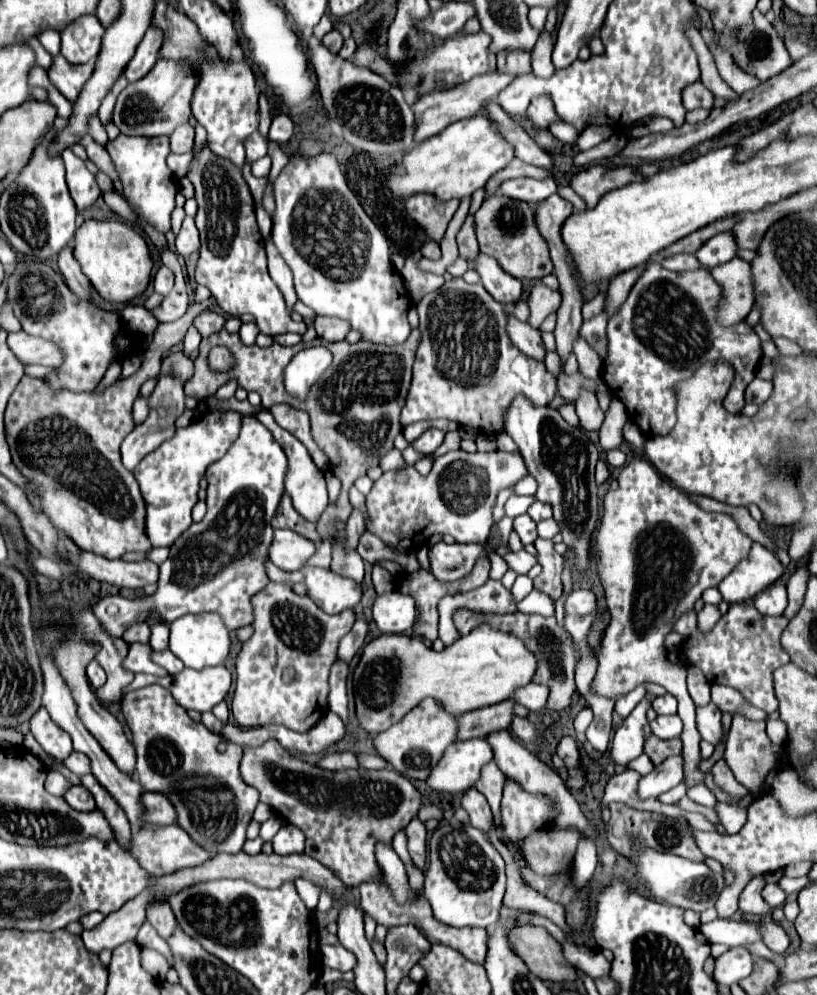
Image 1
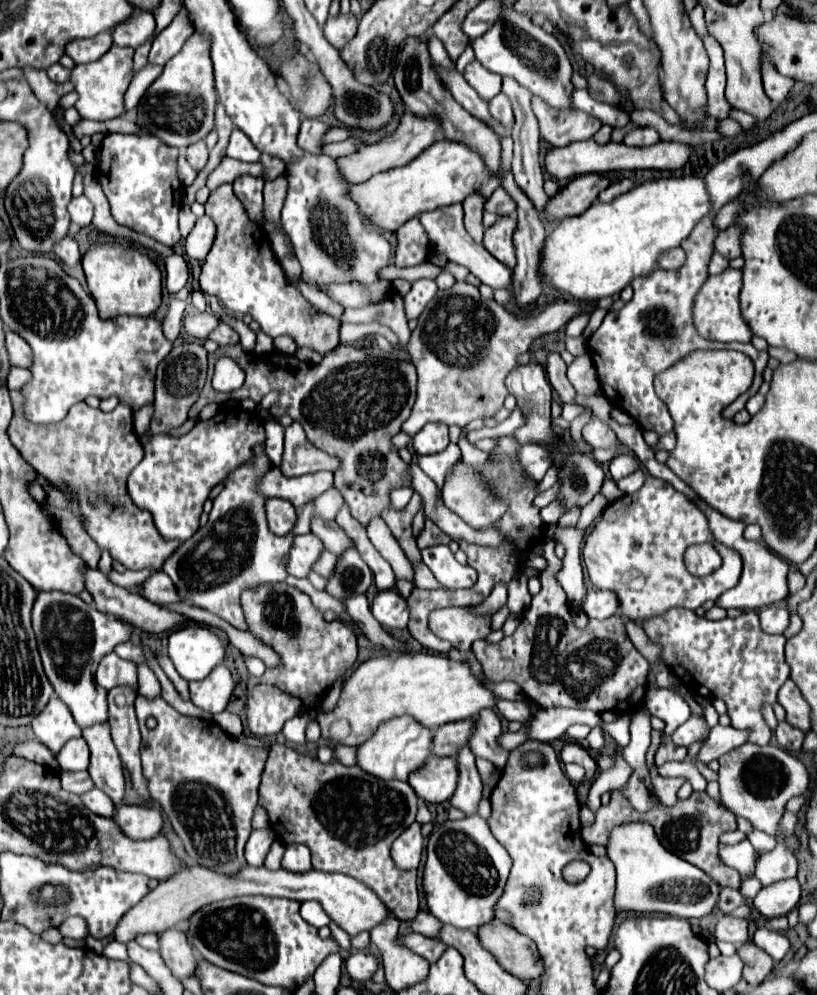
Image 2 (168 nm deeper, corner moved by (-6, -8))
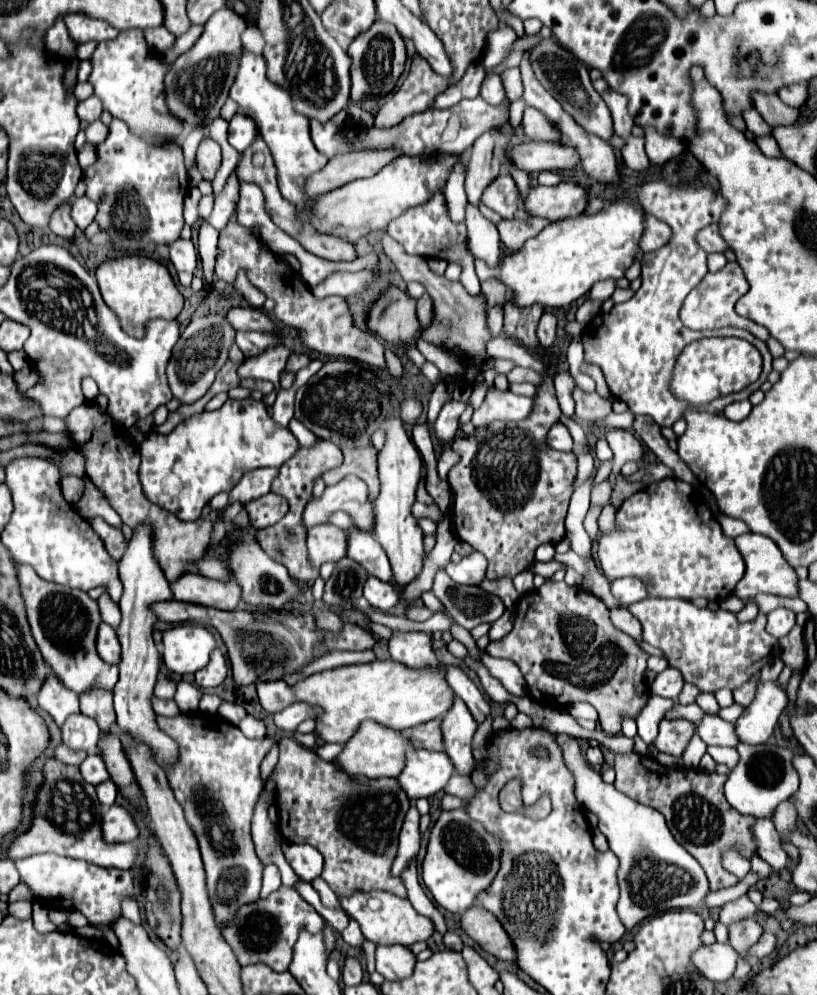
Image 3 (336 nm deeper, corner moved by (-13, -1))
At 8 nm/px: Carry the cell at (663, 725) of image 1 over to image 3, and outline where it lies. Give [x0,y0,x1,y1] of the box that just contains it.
[694,713,738,747]

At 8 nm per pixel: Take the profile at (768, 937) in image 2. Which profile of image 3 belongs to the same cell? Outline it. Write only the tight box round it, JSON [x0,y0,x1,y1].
[752,931,776,959]

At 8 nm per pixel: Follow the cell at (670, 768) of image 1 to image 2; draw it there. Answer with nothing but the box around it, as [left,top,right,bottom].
[697,724,749,764]

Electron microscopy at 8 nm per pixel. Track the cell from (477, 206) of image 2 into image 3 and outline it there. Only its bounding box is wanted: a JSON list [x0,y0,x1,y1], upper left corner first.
[466,129,512,207]

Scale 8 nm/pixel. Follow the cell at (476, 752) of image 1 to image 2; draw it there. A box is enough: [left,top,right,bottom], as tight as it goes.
[407,756,457,804]

